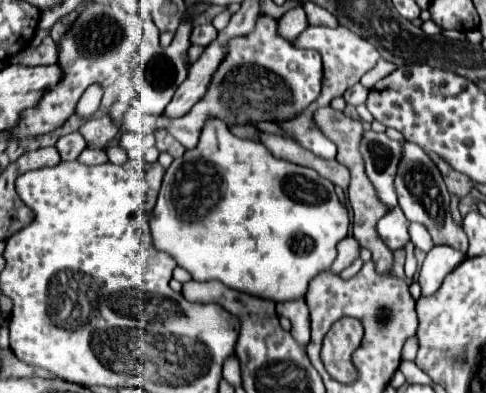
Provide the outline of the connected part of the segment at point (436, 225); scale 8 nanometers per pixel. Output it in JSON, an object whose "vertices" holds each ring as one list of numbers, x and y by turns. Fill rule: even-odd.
{"vertices":[[402,142,402,144,404,144,404,156,398,166,398,176,396,176,394,186,396,186,398,204,404,212,404,216,408,220,420,222,430,232,434,244,438,244,438,242,448,244,448,246,454,246,454,248,466,252,468,250,466,232,464,232,464,226,452,218,450,194,442,180,440,170,436,168,436,164,430,160,430,156,418,144,412,144,412,142]]}

